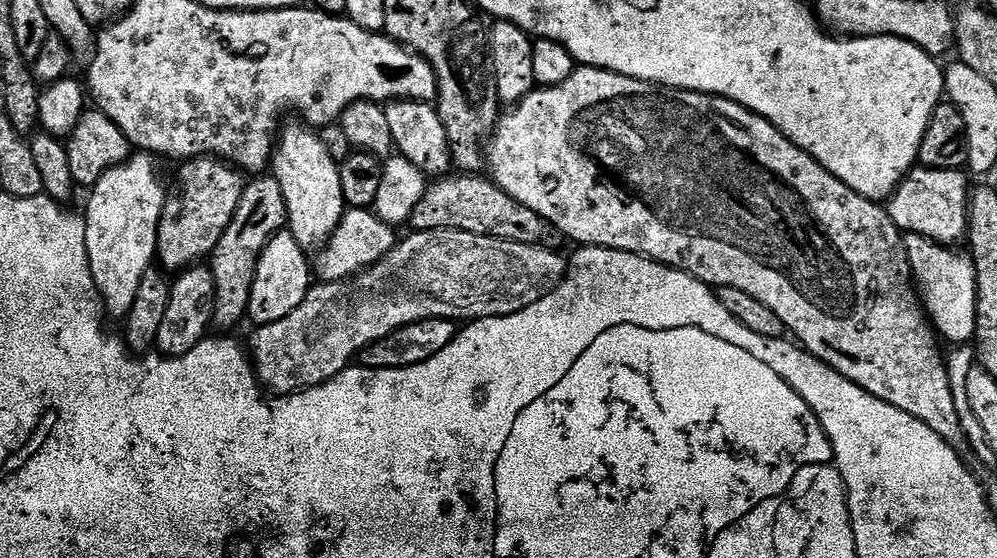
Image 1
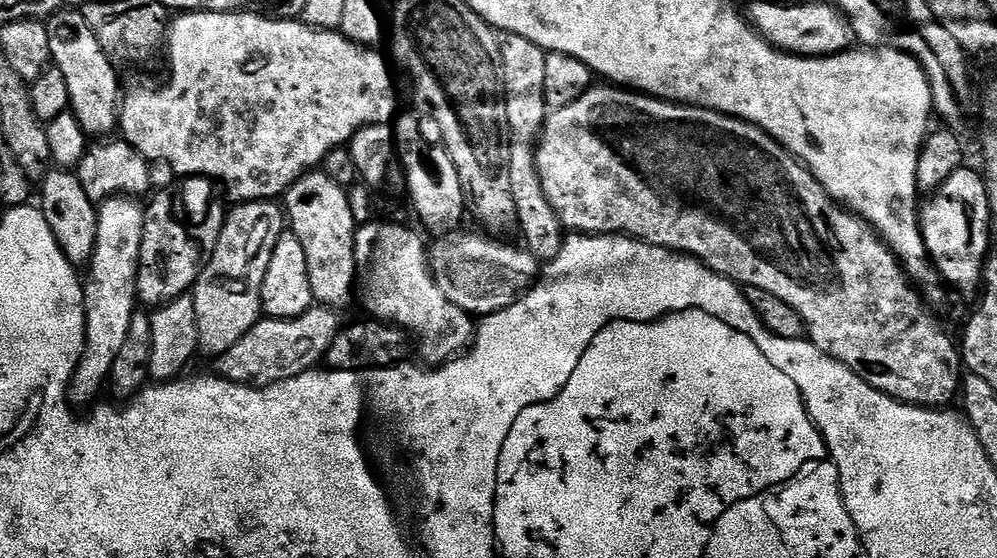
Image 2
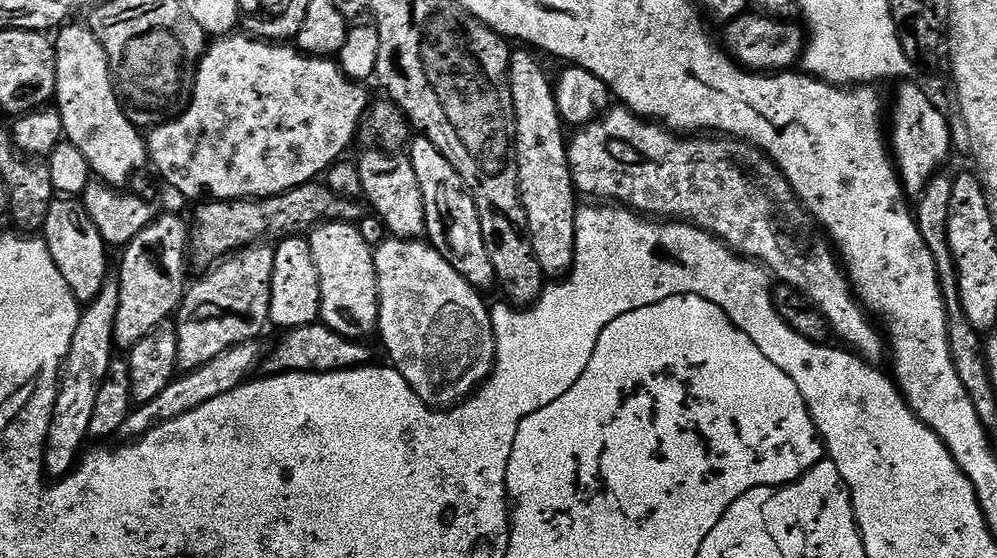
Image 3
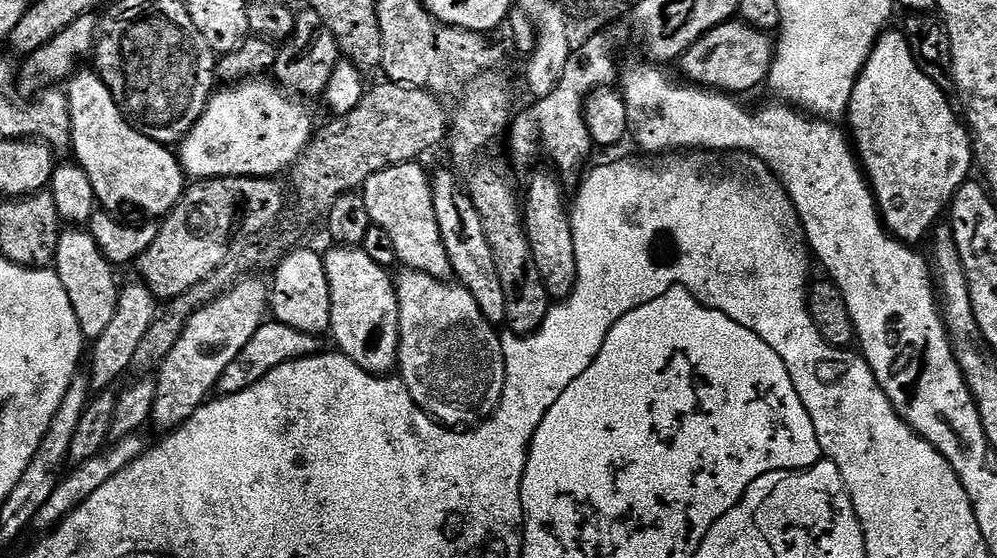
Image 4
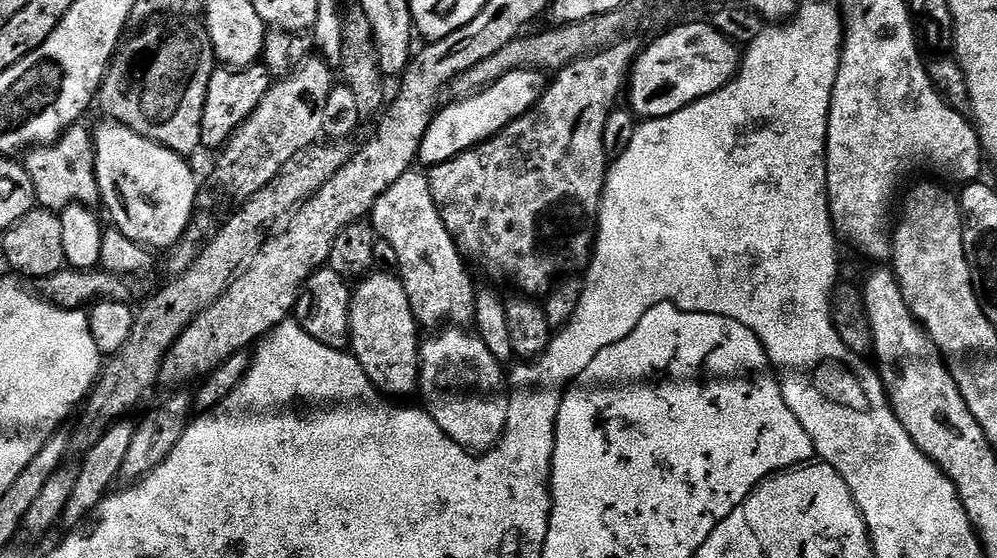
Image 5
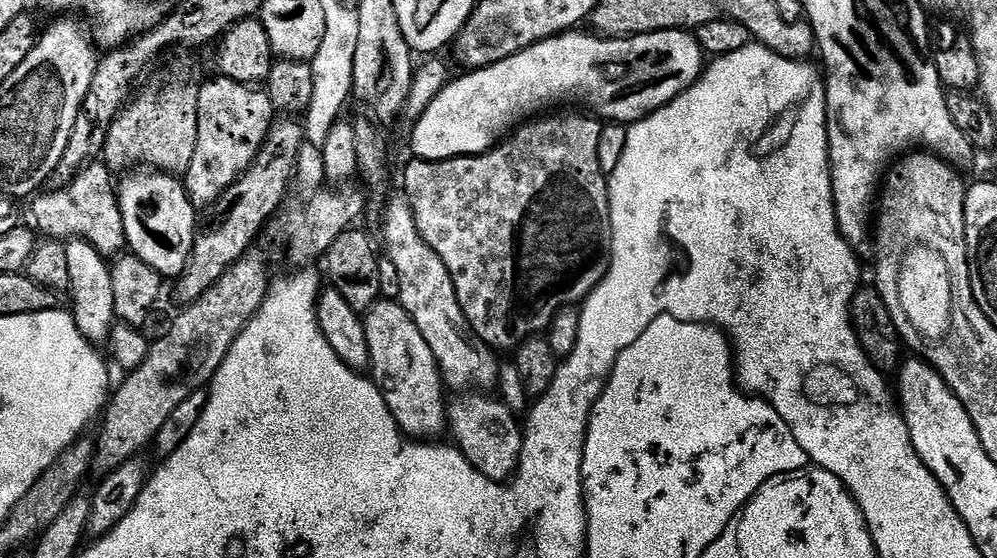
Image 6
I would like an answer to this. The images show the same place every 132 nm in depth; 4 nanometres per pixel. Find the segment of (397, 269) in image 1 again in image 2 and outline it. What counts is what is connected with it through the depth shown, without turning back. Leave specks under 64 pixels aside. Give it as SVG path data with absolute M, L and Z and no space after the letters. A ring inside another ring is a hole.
M479 234L480 236L458 235L445 235L436 240L436 245L431 245L432 275L436 277L440 289L446 294L446 298L450 298L450 302L454 302L454 306L458 306L473 318L483 318L498 310L506 310L514 302L521 300L532 289L532 285L541 275L541 262L523 247L514 248L510 244L504 244L508 242L501 242L499 239L489 238L484 234ZM314 306L306 314L293 320L262 318L230 350L223 352L215 361L215 371L225 380L246 384L249 388L269 388L283 380L289 380L303 372L315 369L325 359L337 332L342 327L333 309Z

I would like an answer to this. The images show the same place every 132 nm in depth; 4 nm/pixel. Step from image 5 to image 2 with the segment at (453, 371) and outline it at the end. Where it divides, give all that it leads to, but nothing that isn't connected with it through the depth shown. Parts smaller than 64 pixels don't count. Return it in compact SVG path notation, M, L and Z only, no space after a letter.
M371 222L366 225L357 227L356 230L356 274L358 277L359 291L364 291L364 304L368 307L367 315L375 318L385 324L395 324L397 328L404 329L409 337L420 347L419 359L428 366L439 366L447 364L448 361L456 359L471 345L474 339L474 320L468 313L463 312L458 306L454 306L454 302L450 302L450 298L446 298L446 294L440 289L440 284L436 281L436 277L432 275L432 265L430 263L430 252L426 247L424 248L424 240L416 232L411 232L410 227L403 224L385 223L385 222Z

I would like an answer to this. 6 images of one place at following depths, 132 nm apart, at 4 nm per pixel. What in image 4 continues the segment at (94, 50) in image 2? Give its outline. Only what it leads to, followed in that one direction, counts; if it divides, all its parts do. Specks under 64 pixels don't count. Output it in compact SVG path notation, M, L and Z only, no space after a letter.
M77 71L67 81L66 91L72 123L71 151L76 152L75 163L86 170L99 207L113 214L125 208L128 212L141 212L144 218L168 216L186 189L186 177L177 153L146 138L128 123L95 71Z

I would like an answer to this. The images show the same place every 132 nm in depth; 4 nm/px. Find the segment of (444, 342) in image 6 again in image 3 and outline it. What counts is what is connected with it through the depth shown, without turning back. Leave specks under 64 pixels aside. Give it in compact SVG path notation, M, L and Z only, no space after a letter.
M372 151L376 152L368 152L358 160L362 174L363 199L368 201L371 211L380 218L393 237L402 240L421 239L425 235L427 218L418 174L414 174L411 159L404 154Z

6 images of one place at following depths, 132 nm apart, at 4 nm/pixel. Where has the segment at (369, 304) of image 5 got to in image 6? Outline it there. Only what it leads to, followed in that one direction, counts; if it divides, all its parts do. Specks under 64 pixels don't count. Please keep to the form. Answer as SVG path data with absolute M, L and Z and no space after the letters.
M378 302L363 317L366 330L366 342L370 342L370 376L376 388L382 394L390 414L394 414L394 422L405 437L417 442L432 442L445 435L448 428L448 404L444 400L446 385L440 367L436 364L430 346L426 346L426 338L418 334L418 326L414 326L411 314L399 302Z

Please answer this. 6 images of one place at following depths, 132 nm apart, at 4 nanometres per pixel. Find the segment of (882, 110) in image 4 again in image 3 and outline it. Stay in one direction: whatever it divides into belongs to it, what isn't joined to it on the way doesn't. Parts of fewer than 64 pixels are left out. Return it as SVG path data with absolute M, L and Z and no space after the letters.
M904 82L896 92L896 101L892 104L892 120L890 116L890 152L894 157L897 172L900 174L900 183L909 197L919 198L922 190L932 181L932 177L945 167L948 156L953 155L949 117L940 113L940 108L916 84Z

